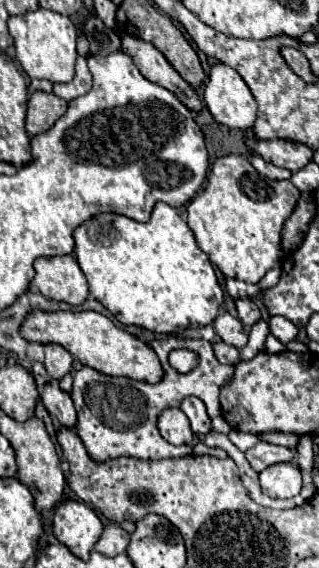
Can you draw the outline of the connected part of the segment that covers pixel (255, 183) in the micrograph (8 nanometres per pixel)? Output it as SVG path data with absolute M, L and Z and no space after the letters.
M224 156L224 158L218 158L218 160L212 164L212 176L208 178L208 184L204 186L204 190L202 190L194 200L190 200L190 204L188 204L188 226L192 228L198 246L208 254L210 262L216 264L216 266L222 270L224 276L230 276L230 278L238 278L238 280L244 280L244 282L256 284L256 282L260 282L260 278L262 278L272 266L278 266L278 264L280 264L280 258L282 258L282 246L280 246L280 244L282 244L282 236L280 236L280 232L282 232L282 226L284 226L286 218L292 214L292 210L294 210L294 206L296 206L296 202L298 202L298 196L300 196L300 192L298 192L298 188L296 188L290 180L264 178L260 172L256 172L256 168L254 168L244 156Z

